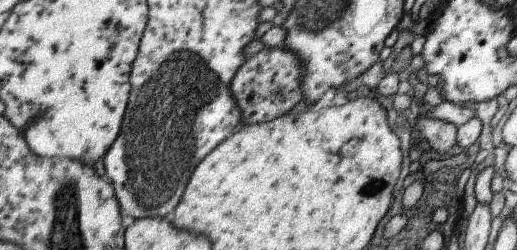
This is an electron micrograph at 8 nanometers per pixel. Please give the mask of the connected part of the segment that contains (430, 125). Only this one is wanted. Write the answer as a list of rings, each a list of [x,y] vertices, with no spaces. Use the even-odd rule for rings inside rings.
[[[423,116],[419,119],[416,129],[420,131],[422,138],[439,153],[447,153],[457,143],[457,125],[441,121],[439,117]]]

